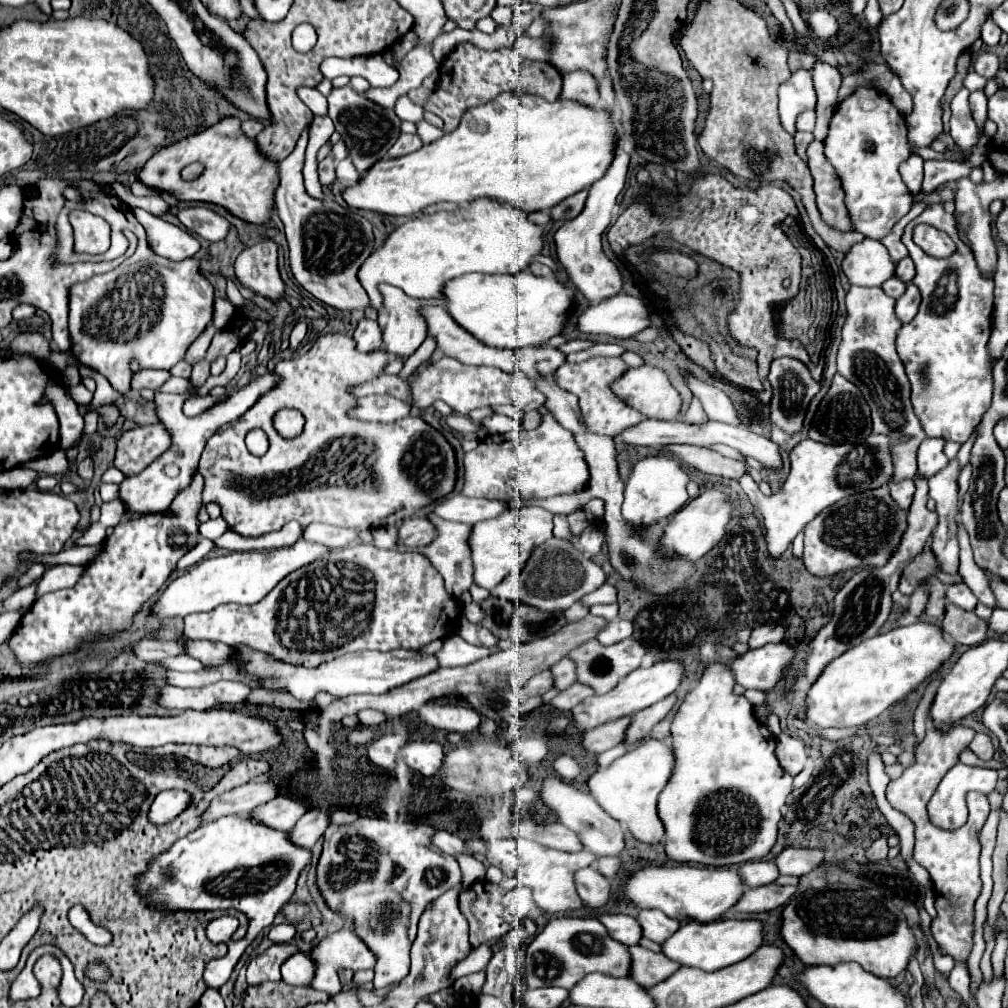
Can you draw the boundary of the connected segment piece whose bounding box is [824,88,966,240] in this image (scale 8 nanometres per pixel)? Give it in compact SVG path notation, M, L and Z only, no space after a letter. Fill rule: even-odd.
M858 88L852 96L838 104L830 122L830 132L824 140L826 158L842 180L842 188L846 192L846 208L850 210L854 228L874 240L884 238L912 206L912 194L898 172L900 162L904 162L910 154L920 154L922 158L946 156L946 160L954 162L966 160L966 152L962 150L916 150L910 146L906 132L908 130L904 116L894 108L886 94L876 92L874 88Z

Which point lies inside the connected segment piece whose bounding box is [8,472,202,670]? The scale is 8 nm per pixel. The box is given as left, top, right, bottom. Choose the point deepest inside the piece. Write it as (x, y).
(137, 559)

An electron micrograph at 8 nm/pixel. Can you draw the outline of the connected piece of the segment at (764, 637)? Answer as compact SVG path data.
M766 624L766 626L760 626L760 628L756 628L752 632L750 648L760 648L760 646L770 644L770 642L782 642L786 630L788 630L788 624Z

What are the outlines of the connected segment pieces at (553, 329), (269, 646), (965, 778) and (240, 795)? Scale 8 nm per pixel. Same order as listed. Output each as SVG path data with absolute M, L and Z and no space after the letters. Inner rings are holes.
M524 270L518 274L466 274L444 286L448 312L452 318L482 340L496 348L540 346L558 336L566 324L568 310L576 298L574 288L552 278L534 276Z
M304 568L292 572L286 576L262 602L252 604L252 606L242 606L242 604L224 604L216 606L210 612L204 614L190 614L184 618L184 636L190 640L218 640L226 644L248 644L256 650L268 650L270 654L280 654L282 658L294 658L292 646L282 644L282 636L278 636L278 612L280 612L280 602L284 598L284 590L292 584L304 578Z
M956 764L946 776L941 780L936 792L933 794L927 805L927 811L931 823L942 830L956 830L960 826L966 824L968 818L968 810L966 810L966 794L970 790L982 792L982 794L990 794L996 786L998 780L998 772L996 770L988 770L988 768L974 768L974 766L966 766L966 764Z
M266 778L266 782L250 782L240 788L234 788L212 800L210 808L204 814L204 822L216 820L226 814L246 814L254 806L262 806L278 796L278 784Z

